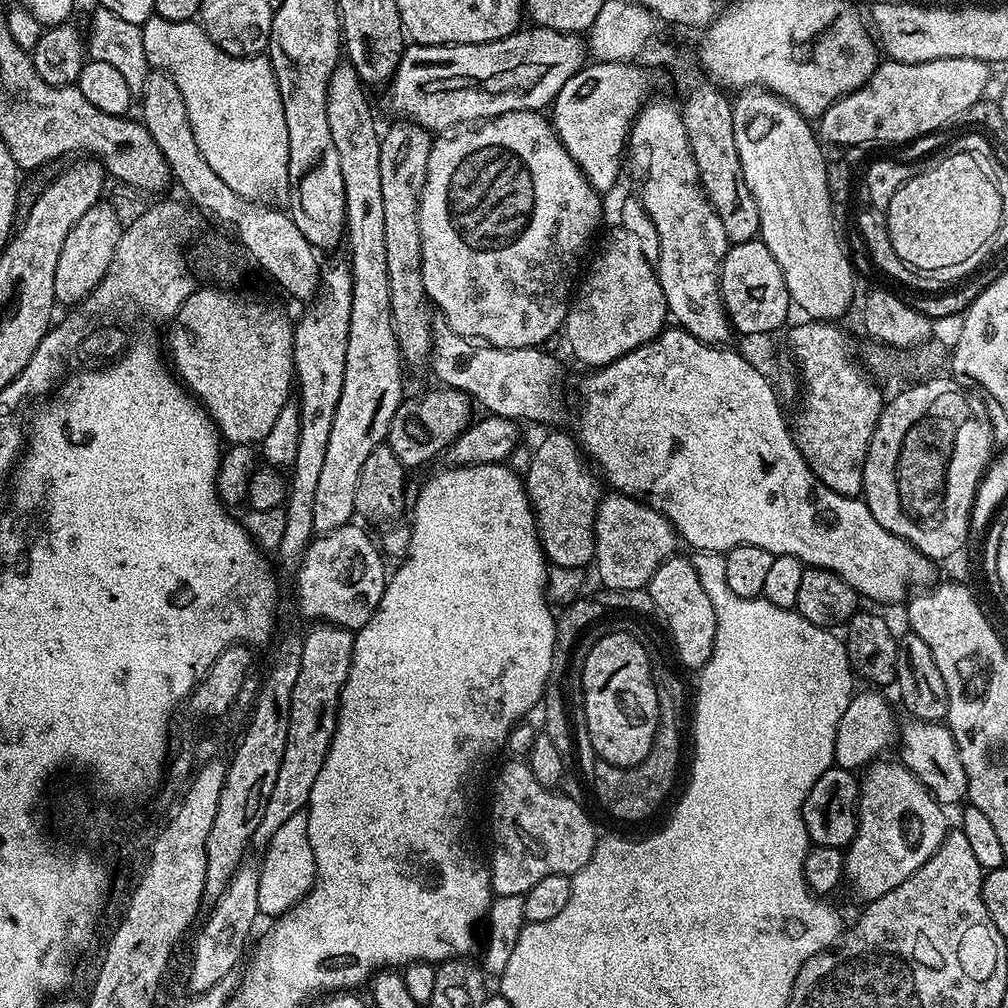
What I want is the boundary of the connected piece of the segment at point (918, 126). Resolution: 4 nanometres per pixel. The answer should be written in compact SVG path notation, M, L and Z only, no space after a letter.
M942 58L917 64L885 59L877 63L874 74L861 88L835 100L818 117L819 139L825 145L868 144L871 140L904 144L927 132L936 132L943 124L953 123L964 110L985 99L988 69L987 63L974 58Z

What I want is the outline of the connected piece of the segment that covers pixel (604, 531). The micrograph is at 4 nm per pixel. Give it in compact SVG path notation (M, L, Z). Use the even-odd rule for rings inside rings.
M609 491L601 499L596 511L594 534L596 535L596 554L594 569L600 580L616 592L629 594L647 589L650 578L677 551L678 537L672 523L651 506L625 492Z

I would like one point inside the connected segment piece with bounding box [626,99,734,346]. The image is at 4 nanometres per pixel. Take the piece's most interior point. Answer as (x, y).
(693, 243)

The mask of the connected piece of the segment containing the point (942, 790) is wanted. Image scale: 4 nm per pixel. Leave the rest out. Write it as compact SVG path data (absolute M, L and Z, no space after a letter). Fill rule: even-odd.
M931 720L907 721L909 724L899 729L898 749L899 759L905 768L909 768L914 775L932 791L932 797L945 806L963 801L968 795L968 779L966 770L962 770L962 758L958 746L952 737L952 731L943 723Z

